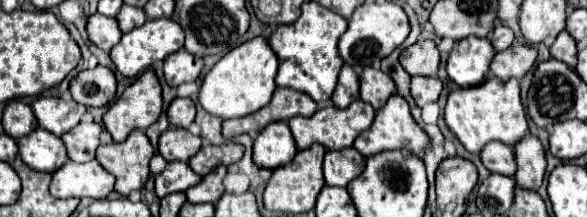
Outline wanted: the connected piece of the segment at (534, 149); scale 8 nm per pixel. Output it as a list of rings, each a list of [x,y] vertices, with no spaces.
[[[528,134],[524,136],[524,140],[520,140],[520,144],[514,144],[512,148],[518,164],[518,170],[514,174],[516,184],[526,190],[538,190],[546,170],[546,158],[540,140]]]

